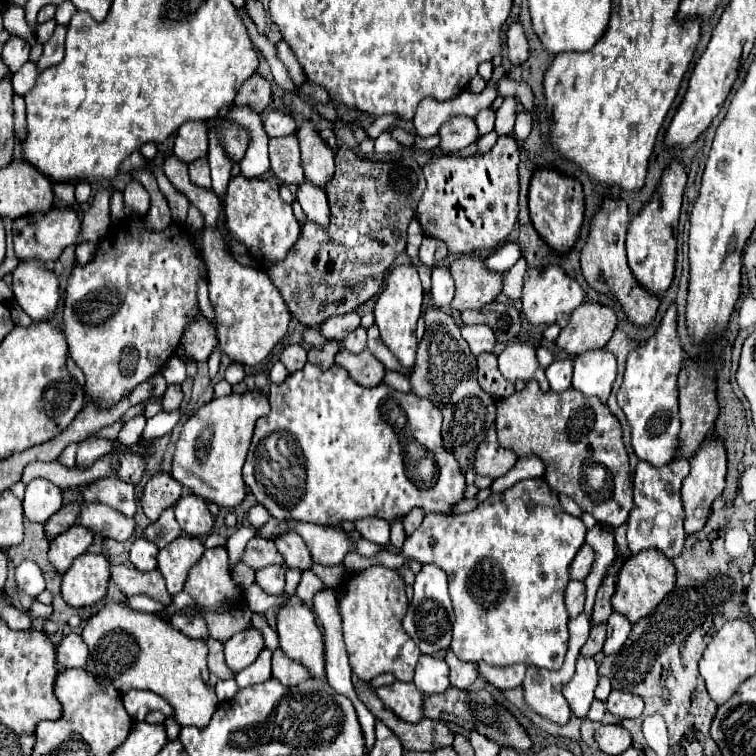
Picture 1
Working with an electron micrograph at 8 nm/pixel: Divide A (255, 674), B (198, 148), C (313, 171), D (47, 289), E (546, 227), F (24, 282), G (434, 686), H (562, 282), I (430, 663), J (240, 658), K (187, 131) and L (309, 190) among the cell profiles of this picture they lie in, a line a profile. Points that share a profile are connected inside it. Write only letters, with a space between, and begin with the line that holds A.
A
B K
C
D F
E
G I
H
J
L

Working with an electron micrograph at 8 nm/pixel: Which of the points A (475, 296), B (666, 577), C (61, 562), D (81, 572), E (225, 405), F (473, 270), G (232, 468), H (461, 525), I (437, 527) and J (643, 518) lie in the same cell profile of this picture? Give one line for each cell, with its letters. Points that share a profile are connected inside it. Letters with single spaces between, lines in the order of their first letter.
A F
B
C
D
E G
H I
J

